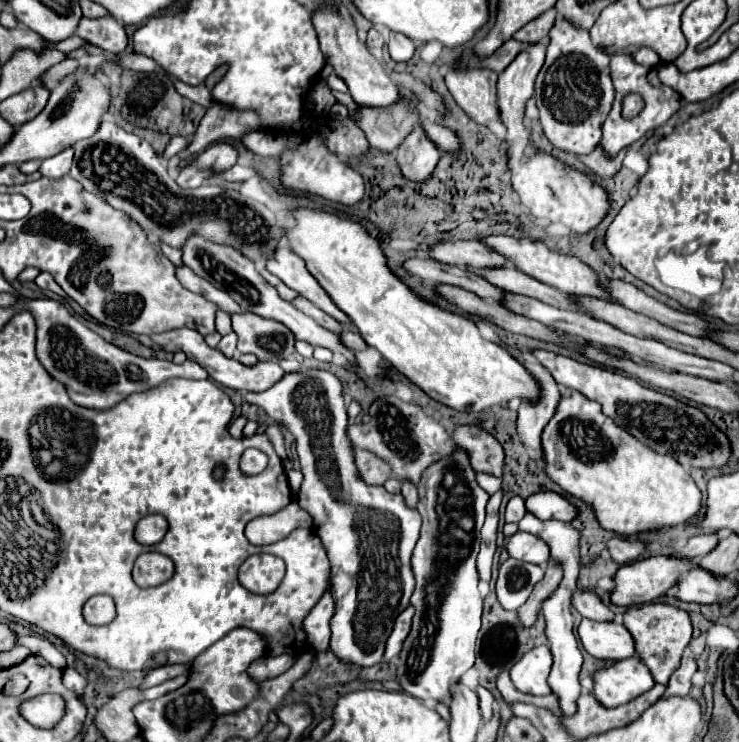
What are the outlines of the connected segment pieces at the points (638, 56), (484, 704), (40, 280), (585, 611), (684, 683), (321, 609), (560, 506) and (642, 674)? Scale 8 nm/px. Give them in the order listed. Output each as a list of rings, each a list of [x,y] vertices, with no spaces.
[[[639,49],[637,53],[633,53],[633,61],[637,63],[637,65],[643,65],[643,67],[655,67],[655,65],[659,65],[659,57],[655,55],[655,51],[651,51],[651,49]]]
[[[481,685],[477,687],[477,695],[479,695],[479,707],[481,707],[481,713],[483,713],[483,719],[485,719],[485,723],[487,723],[487,721],[491,721],[491,717],[493,717],[493,709],[491,709],[491,705],[493,705],[493,695],[491,695],[487,689],[483,689]]]
[[[41,273],[41,275],[35,279],[35,283],[37,283],[41,289],[49,289],[49,291],[53,291],[53,293],[57,293],[57,295],[65,297],[63,289],[61,289],[61,287],[55,283],[55,279],[53,279],[49,273]]]
[[[577,587],[571,595],[571,605],[587,619],[595,619],[595,621],[615,619],[615,615],[603,605],[603,601],[599,599],[599,595],[595,591],[587,591],[587,589]]]
[[[683,657],[681,659],[681,665],[673,671],[671,679],[669,679],[669,685],[667,685],[667,691],[663,693],[663,697],[685,697],[689,695],[689,689],[691,689],[691,677],[693,673],[697,671],[697,663],[695,659],[691,657]]]
[[[327,589],[323,597],[317,601],[317,605],[309,611],[309,615],[303,619],[303,629],[307,633],[307,643],[315,651],[325,651],[329,647],[329,621],[335,613],[335,601],[331,597],[331,591]]]
[[[535,493],[527,501],[527,511],[539,515],[539,519],[559,519],[559,521],[573,521],[579,515],[579,509],[571,505],[559,493]]]
[[[623,659],[617,661],[609,667],[597,669],[593,675],[593,697],[603,705],[603,707],[619,707],[641,693],[649,691],[655,681],[647,667],[637,659]]]

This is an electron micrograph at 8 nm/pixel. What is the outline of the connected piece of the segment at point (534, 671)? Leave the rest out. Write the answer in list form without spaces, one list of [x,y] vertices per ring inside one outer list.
[[[547,645],[535,647],[525,653],[511,669],[509,677],[513,685],[527,695],[549,695],[551,689],[547,687],[547,675],[551,669],[551,651]]]

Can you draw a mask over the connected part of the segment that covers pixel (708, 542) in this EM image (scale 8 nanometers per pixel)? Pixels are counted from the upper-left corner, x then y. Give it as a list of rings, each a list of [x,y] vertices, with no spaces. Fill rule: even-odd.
[[[701,533],[701,535],[695,535],[689,539],[689,543],[685,545],[685,549],[679,553],[679,557],[687,557],[687,559],[693,559],[693,557],[699,557],[699,555],[707,555],[713,547],[717,547],[719,543],[719,533]]]

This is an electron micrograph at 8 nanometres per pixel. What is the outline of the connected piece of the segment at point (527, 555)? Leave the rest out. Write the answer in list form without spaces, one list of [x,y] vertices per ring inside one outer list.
[[[517,531],[513,537],[509,537],[505,541],[505,547],[507,547],[509,555],[519,559],[519,561],[527,561],[527,563],[535,563],[535,565],[545,565],[551,559],[547,543],[543,539],[531,535],[531,533]]]

